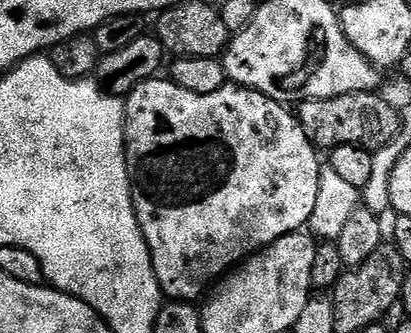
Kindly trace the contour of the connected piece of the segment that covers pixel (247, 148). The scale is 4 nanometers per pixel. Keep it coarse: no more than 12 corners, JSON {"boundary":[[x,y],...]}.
{"boundary":[[142,82],[132,205],[161,293],[299,233],[322,160],[285,105]]}

